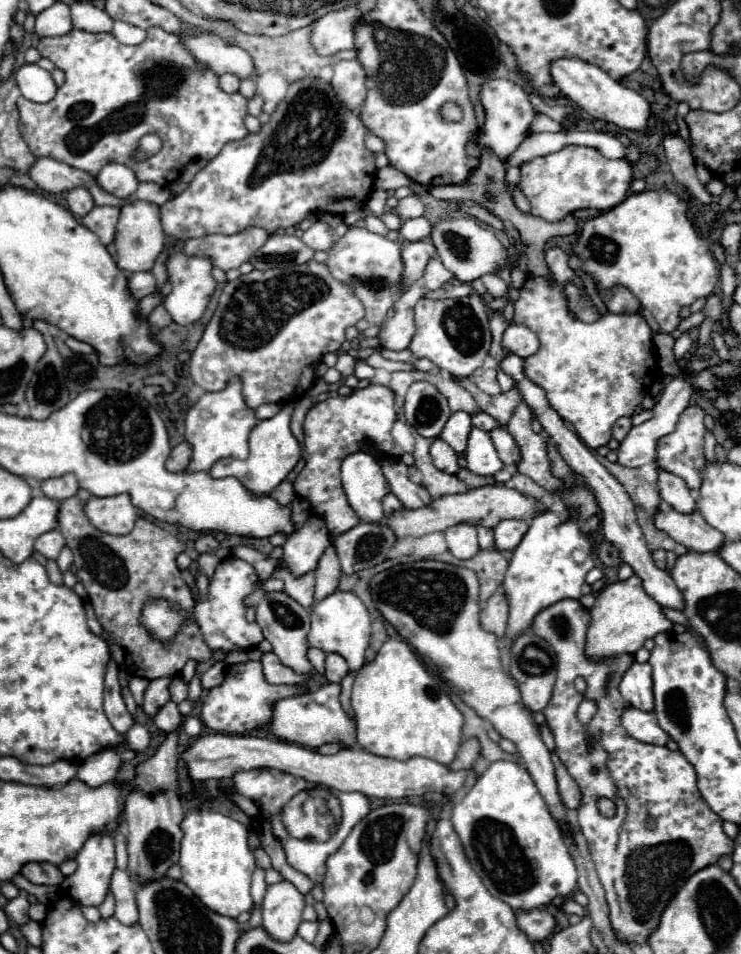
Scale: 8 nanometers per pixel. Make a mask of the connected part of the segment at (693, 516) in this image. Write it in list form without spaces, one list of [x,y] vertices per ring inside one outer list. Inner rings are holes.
[[[675,509],[667,513],[657,511],[655,527],[659,531],[665,531],[675,541],[683,543],[687,549],[699,553],[719,551],[719,547],[725,543],[725,535],[707,525],[707,521],[701,517],[699,511],[693,513],[679,513]]]

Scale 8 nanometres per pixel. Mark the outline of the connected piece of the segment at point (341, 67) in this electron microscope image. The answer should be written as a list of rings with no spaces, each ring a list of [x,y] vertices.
[[[357,59],[351,61],[339,61],[333,75],[333,87],[337,89],[337,97],[341,97],[343,105],[349,105],[349,109],[359,109],[367,97],[367,73],[363,65]]]

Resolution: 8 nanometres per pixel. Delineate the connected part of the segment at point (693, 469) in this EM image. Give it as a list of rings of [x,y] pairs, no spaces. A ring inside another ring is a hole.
[[[687,407],[673,433],[661,437],[661,441],[657,443],[657,465],[673,475],[679,475],[689,489],[699,489],[701,481],[703,481],[703,469],[705,469],[705,455],[703,455],[703,437],[707,433],[705,429],[705,413],[701,407]]]

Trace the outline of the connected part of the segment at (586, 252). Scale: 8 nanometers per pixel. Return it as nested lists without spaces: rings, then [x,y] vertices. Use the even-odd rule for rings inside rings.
[[[665,189],[633,193],[621,205],[589,219],[581,229],[573,253],[583,261],[581,269],[591,275],[595,283],[601,281],[601,285],[625,285],[631,289],[665,333],[675,331],[681,321],[679,313],[683,307],[689,307],[699,297],[711,295],[719,281],[719,265],[713,259],[709,243],[695,233],[695,227],[687,217],[685,201]]]

